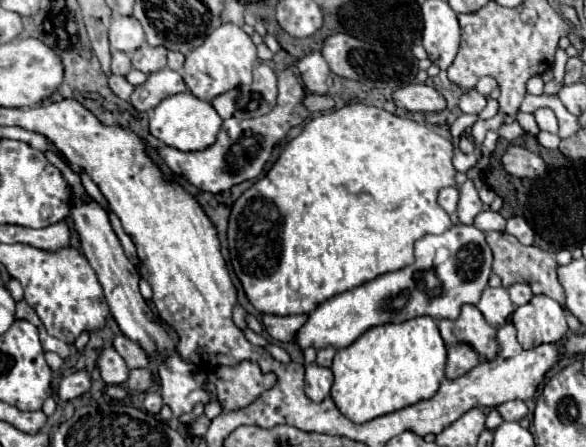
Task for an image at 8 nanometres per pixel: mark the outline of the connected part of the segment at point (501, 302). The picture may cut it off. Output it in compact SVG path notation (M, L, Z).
M487 287L481 295L481 301L477 303L477 309L483 313L489 325L501 327L507 323L509 315L515 311L515 305L511 303L509 291L505 287L499 287L499 289Z

